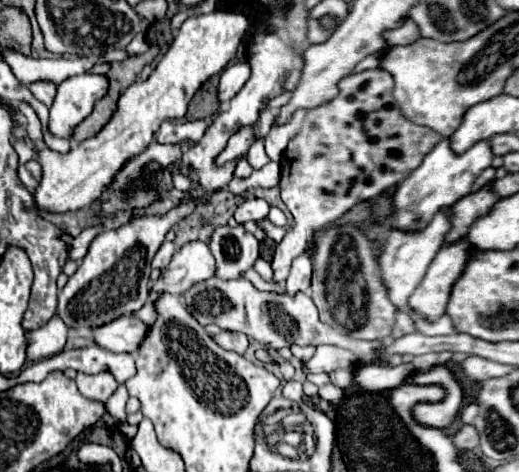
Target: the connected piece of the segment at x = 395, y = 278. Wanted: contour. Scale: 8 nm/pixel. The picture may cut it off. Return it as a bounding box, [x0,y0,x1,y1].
[378,207,452,313]

